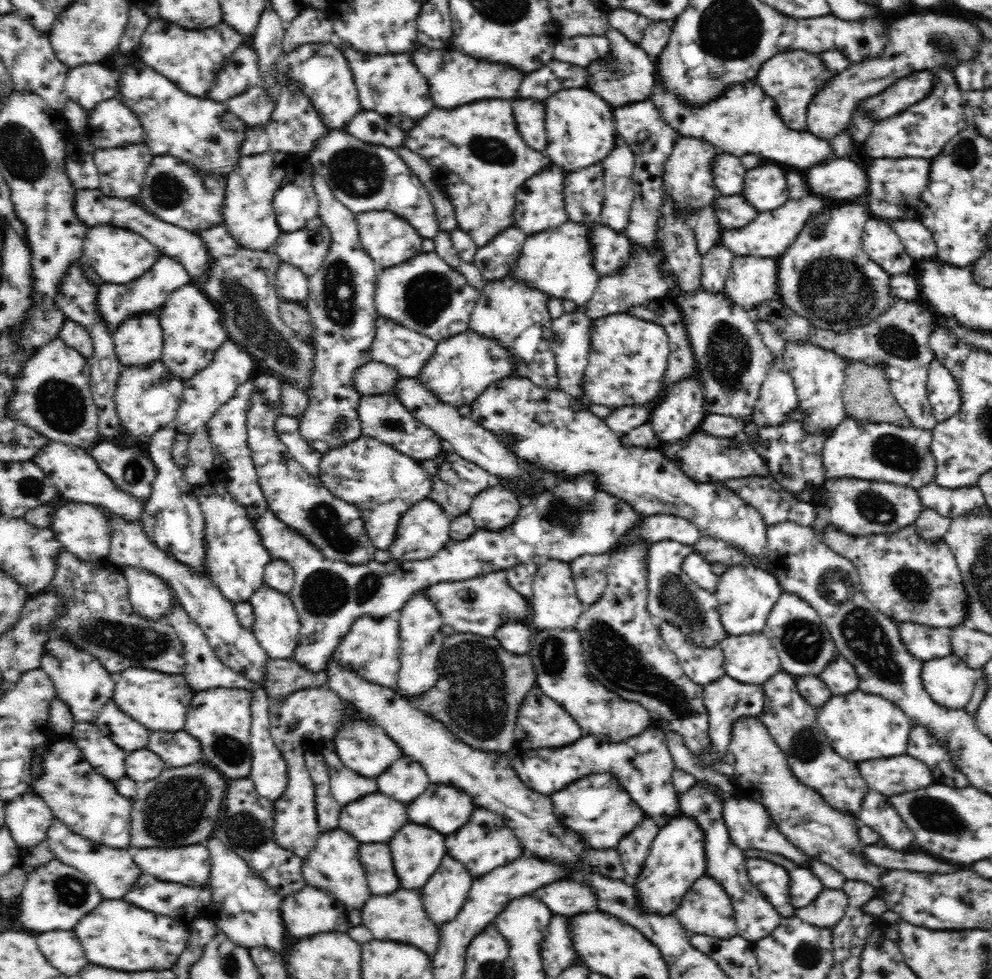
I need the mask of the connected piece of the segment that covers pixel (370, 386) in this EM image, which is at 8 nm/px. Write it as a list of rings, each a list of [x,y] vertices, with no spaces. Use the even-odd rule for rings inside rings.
[[[372,360],[354,372],[352,386],[364,396],[381,395],[392,393],[394,384],[400,378],[394,368]]]

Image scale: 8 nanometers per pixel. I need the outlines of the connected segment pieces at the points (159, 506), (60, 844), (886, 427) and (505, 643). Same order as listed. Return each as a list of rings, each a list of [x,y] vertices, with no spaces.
[[[166,424],[166,426],[158,428],[148,444],[144,446],[157,473],[152,482],[150,498],[141,514],[141,522],[143,522],[143,529],[149,539],[160,550],[167,552],[170,556],[175,556],[176,560],[189,566],[192,570],[206,575],[206,571],[204,571],[204,556],[206,556],[204,513],[195,495],[194,488],[196,487],[185,479],[184,471],[173,459],[177,434],[178,432],[172,424]]]
[[[58,817],[52,818],[45,840],[56,859],[83,872],[92,880],[92,884],[96,884],[100,894],[108,900],[122,898],[128,892],[128,888],[136,882],[136,878],[140,876],[140,867],[136,868],[132,853],[127,850],[110,849],[73,833]]]
[[[846,416],[824,444],[822,460],[825,466],[825,478],[856,478],[860,480],[878,480],[897,485],[906,485],[918,489],[924,484],[934,481],[936,461],[931,451],[932,432],[925,432],[916,427],[896,427],[890,423],[875,423],[860,421],[852,416]]]
[[[522,618],[508,620],[500,624],[494,632],[494,638],[502,645],[504,650],[517,655],[526,655],[531,649],[531,640],[534,634]]]

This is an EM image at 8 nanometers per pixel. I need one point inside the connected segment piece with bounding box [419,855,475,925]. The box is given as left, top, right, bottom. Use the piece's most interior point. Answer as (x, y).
(443, 897)

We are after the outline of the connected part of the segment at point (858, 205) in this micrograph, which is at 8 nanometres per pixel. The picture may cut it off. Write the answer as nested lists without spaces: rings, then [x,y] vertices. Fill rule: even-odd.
[[[868,188],[864,194],[856,198],[832,202],[822,212],[812,214],[796,240],[781,257],[777,258],[779,264],[777,283],[781,302],[797,316],[821,330],[840,333],[868,326],[898,302],[897,296],[891,293],[892,274],[874,263],[863,249],[864,227],[868,219],[872,218],[870,201]]]

